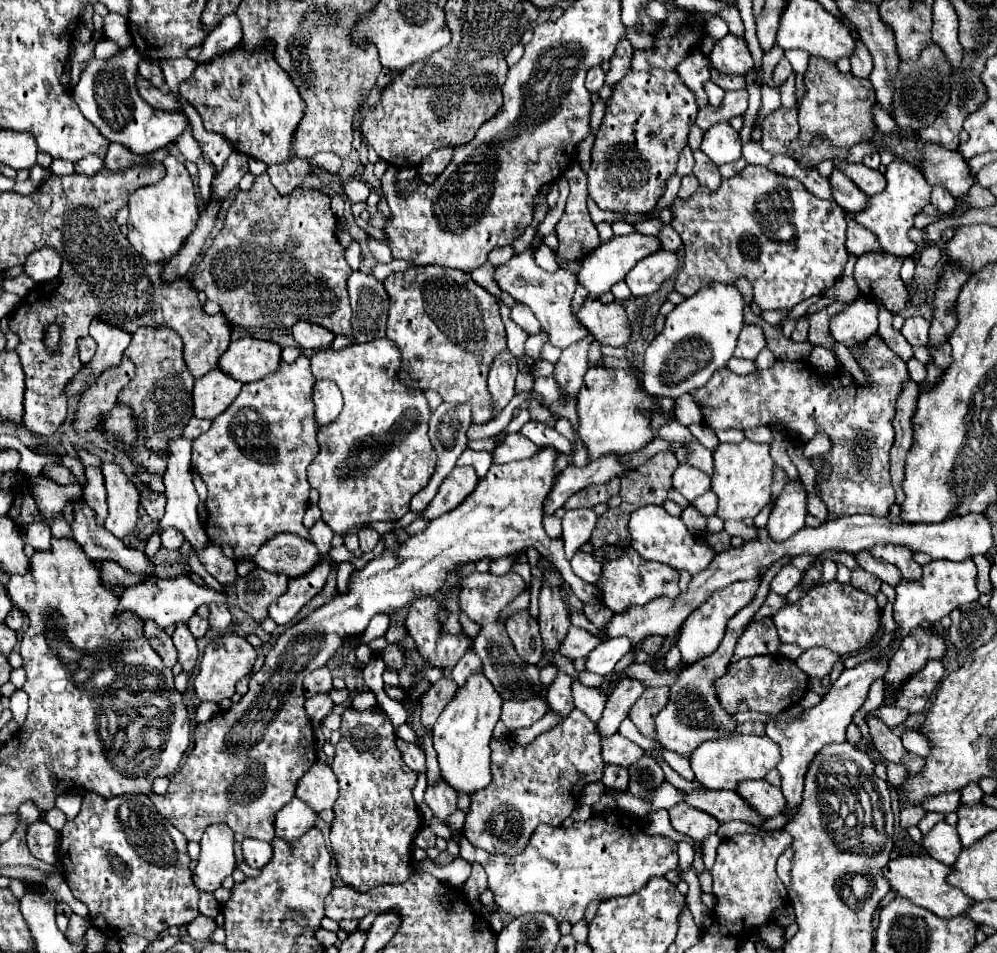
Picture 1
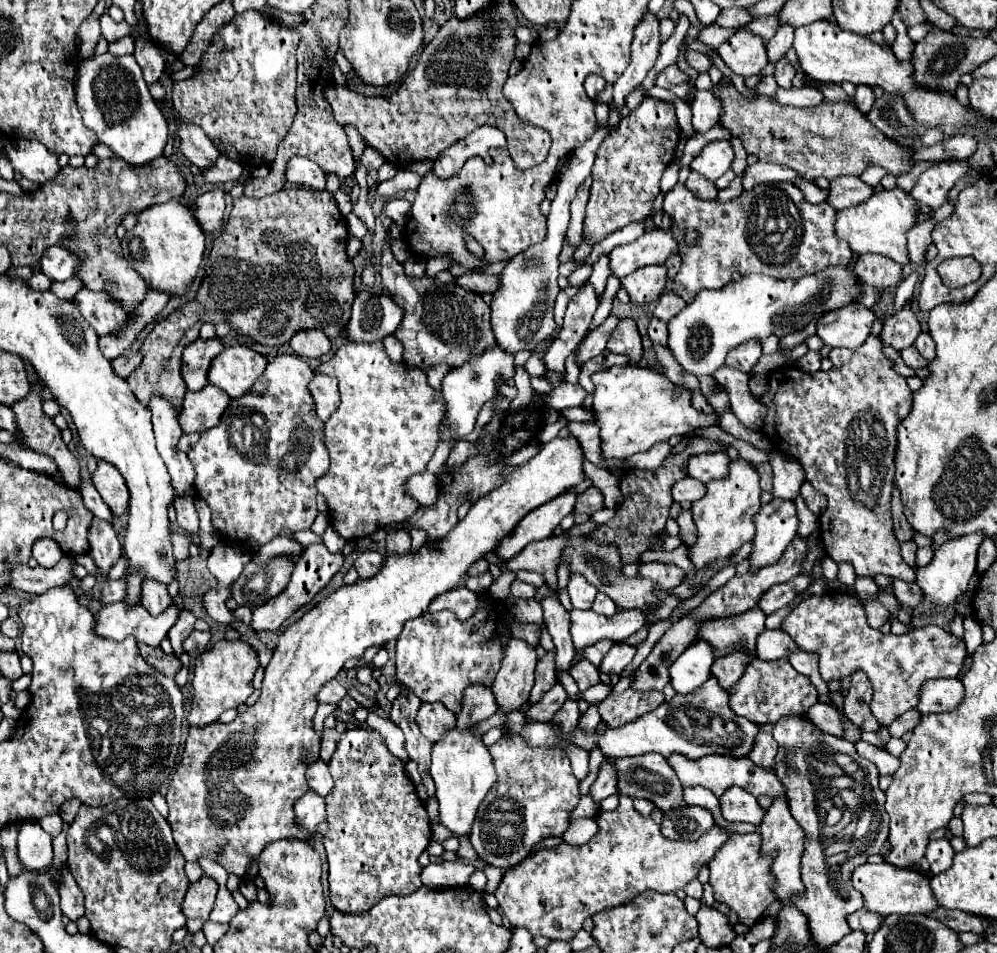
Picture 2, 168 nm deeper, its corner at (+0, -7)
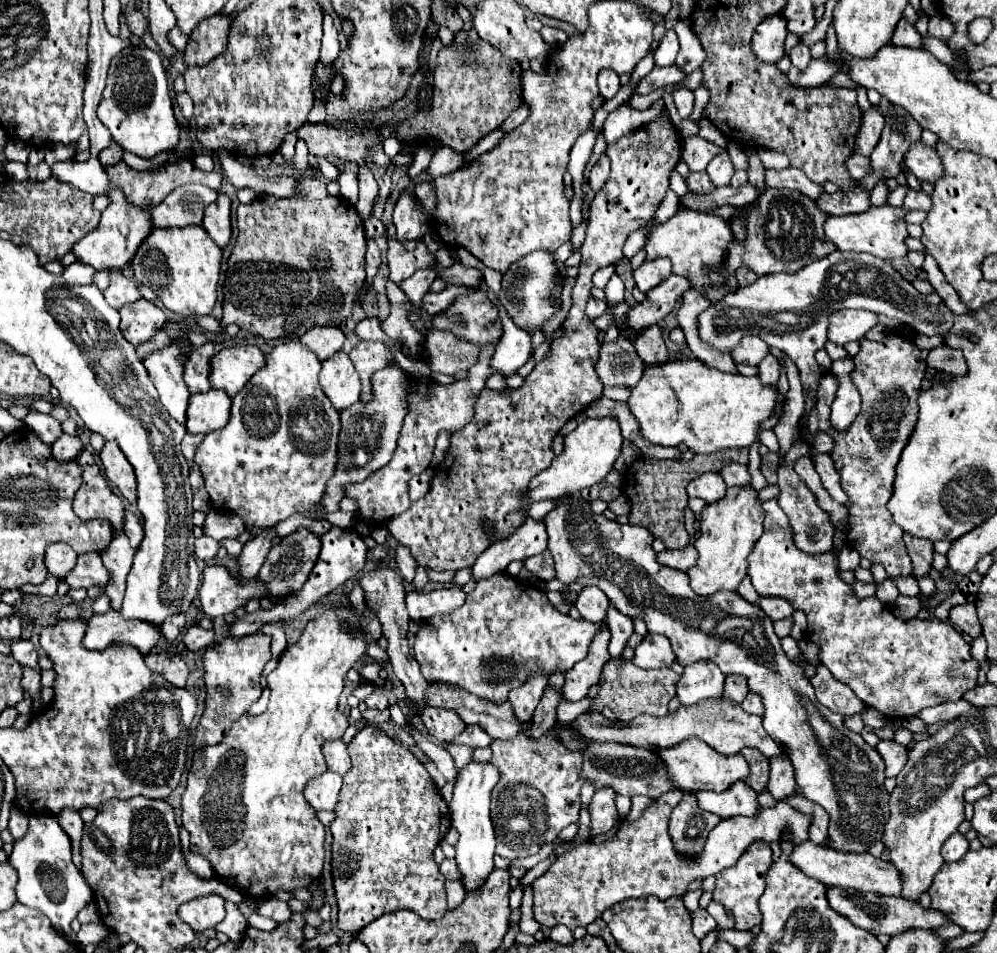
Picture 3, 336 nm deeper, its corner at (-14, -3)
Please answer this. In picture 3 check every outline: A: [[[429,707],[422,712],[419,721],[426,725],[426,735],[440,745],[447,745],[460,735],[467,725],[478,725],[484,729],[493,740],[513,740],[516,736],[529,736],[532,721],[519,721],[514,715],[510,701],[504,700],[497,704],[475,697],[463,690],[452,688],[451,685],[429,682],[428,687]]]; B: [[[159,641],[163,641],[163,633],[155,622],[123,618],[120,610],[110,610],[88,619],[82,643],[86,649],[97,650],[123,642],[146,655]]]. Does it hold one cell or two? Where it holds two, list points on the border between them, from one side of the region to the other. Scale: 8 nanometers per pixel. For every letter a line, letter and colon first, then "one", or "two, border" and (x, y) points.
A: two, border (429, 706), (451, 708), (466, 725)
B: one

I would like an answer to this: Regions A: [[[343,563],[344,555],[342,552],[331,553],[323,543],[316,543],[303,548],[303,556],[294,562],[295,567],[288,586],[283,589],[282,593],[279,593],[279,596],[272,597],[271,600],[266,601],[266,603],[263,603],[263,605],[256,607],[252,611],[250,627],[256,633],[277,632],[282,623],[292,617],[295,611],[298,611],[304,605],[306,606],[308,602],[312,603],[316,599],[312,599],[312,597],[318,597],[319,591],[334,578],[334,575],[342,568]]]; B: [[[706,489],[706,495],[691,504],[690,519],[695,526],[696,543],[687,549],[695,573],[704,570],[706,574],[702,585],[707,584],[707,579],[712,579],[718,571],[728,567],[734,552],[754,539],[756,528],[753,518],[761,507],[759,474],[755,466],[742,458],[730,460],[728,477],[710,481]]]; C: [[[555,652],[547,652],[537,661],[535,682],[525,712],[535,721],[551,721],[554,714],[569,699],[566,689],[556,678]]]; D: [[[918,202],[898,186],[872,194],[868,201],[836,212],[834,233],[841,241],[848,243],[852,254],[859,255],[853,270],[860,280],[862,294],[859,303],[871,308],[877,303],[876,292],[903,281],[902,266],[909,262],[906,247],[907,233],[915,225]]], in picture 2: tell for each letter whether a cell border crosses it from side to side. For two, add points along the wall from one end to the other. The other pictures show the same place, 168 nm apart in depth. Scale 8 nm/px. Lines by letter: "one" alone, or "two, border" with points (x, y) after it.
A: one
B: one
C: two, border (557, 682), (537, 701), (526, 707)
D: two, border (859, 255), (877, 253), (894, 260), (901, 266)

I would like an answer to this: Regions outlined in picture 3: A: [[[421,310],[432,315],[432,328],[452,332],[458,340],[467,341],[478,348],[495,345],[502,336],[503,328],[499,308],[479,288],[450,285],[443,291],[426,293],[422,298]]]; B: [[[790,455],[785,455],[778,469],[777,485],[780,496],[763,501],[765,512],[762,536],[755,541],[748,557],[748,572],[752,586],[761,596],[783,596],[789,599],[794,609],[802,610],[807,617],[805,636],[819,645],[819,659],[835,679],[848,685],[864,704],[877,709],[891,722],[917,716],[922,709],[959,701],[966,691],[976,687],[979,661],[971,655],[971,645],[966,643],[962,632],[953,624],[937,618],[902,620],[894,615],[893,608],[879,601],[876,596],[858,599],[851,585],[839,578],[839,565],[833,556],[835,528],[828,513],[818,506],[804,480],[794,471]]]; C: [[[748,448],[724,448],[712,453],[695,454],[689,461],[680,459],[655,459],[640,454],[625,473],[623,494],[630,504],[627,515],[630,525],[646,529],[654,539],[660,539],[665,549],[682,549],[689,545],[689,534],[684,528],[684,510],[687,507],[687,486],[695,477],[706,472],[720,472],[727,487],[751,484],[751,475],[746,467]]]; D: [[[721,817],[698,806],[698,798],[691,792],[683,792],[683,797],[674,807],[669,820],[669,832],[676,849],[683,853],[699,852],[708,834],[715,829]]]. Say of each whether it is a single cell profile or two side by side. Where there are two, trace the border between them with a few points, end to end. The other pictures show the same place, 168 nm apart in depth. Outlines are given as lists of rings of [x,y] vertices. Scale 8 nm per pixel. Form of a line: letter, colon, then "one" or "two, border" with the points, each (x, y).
A: two, border (476, 290), (458, 295), (445, 308), (433, 316)
B: two, border (777, 497), (777, 503), (795, 535), (796, 545), (808, 554), (831, 551)
C: two, border (745, 464), (730, 461), (719, 471)
D: one

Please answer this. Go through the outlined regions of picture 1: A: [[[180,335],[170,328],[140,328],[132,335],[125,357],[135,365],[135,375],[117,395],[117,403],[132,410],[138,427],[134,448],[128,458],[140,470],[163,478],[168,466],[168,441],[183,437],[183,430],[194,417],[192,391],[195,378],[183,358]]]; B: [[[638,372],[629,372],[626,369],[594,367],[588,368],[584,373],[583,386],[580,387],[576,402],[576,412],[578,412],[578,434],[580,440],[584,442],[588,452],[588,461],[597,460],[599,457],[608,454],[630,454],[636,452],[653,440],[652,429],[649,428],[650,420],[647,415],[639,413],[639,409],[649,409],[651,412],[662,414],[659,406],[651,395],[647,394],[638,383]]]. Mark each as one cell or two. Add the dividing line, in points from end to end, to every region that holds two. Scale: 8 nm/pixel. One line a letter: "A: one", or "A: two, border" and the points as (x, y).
A: one
B: one

